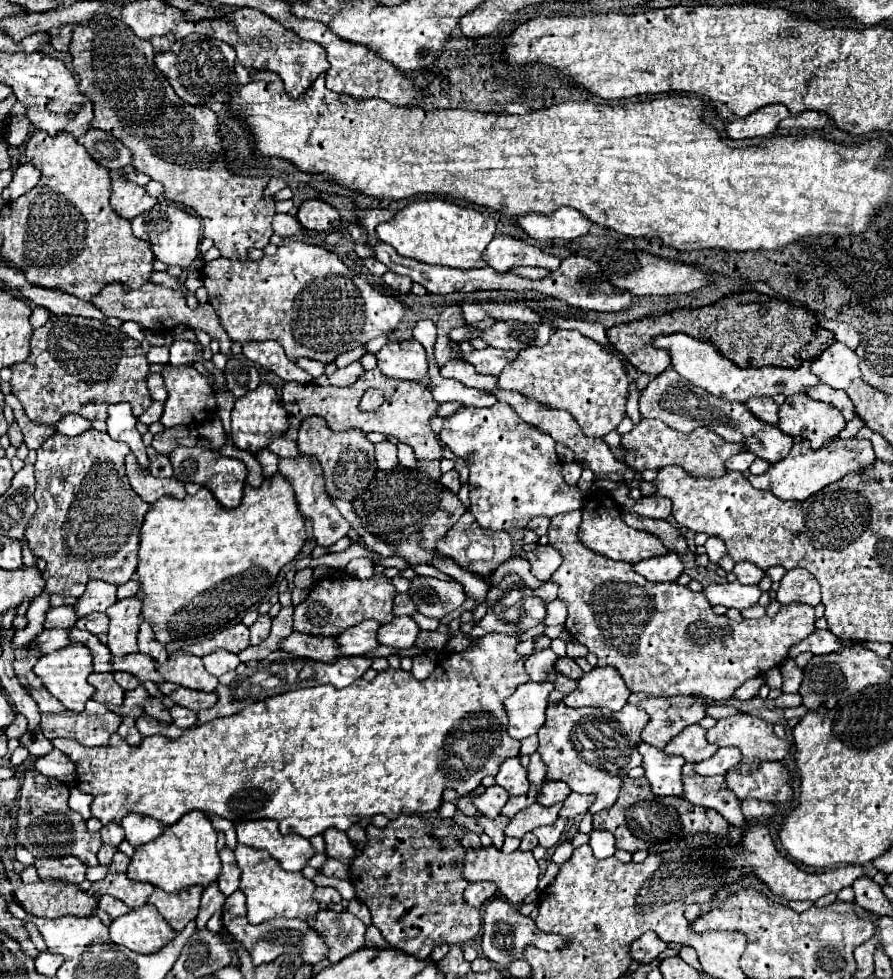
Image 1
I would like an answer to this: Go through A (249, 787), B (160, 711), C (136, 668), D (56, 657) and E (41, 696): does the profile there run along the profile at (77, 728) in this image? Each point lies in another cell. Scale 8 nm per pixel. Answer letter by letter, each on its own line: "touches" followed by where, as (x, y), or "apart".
A: touches (83, 744)
B: apart
C: apart
D: touches (81, 710)
E: touches (53, 713)

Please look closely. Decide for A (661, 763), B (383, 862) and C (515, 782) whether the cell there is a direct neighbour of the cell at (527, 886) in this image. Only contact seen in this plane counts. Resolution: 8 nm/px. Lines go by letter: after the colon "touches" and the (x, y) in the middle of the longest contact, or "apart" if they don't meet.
A: apart
B: touches (464, 861)
C: apart

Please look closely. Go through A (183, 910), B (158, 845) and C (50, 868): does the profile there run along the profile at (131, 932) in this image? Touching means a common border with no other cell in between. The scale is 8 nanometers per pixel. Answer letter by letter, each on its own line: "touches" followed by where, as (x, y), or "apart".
A: touches (162, 916)
B: apart
C: apart

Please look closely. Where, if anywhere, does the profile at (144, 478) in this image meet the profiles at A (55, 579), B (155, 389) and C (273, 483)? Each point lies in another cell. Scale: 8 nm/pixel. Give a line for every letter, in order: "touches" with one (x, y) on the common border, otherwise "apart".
A: touches (130, 483)
B: apart
C: touches (169, 495)

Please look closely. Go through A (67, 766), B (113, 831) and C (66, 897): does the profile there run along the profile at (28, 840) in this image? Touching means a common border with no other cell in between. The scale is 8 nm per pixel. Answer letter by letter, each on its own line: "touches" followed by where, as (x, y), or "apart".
A: touches (52, 777)
B: touches (101, 838)
C: apart

